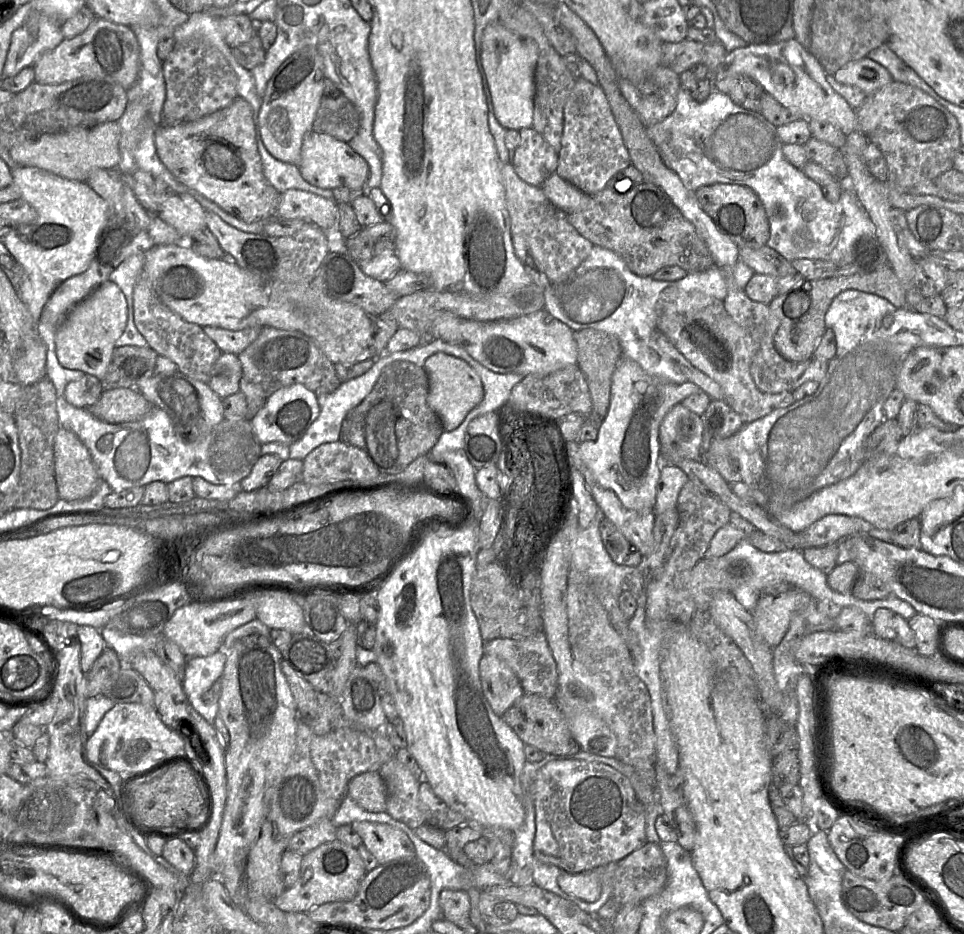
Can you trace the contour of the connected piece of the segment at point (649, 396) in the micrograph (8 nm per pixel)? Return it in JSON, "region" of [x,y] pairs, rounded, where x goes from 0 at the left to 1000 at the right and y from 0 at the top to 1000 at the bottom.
{"region":[[[645,380],[635,403],[633,433],[619,469],[601,478],[604,491],[616,515],[638,528],[656,547],[678,547],[686,503],[685,454],[691,442],[714,424],[728,419],[722,411],[682,407],[665,392]]]}

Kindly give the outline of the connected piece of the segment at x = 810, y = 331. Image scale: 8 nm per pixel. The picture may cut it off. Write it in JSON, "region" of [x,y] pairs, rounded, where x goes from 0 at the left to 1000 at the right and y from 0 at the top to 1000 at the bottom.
{"region":[[[867,297],[836,300],[812,315],[807,315],[797,327],[799,334],[808,343],[808,350],[803,359],[803,370],[814,384],[823,388],[840,385],[854,360],[856,338],[864,320],[873,312],[882,310],[868,304]]]}

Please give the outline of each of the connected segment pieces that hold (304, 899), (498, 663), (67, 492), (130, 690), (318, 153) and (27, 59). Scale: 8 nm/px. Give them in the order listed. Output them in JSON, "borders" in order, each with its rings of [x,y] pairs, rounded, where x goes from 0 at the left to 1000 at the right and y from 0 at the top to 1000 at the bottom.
{"borders":[[[[348,898],[313,916],[308,943],[293,955],[284,968],[295,976],[318,978],[337,967],[364,964],[371,955],[380,935],[370,909]]],[[[500,702],[497,709],[497,724],[501,744],[516,767],[521,768],[544,743],[537,725],[515,702]]],[[[63,457],[56,472],[56,496],[62,534],[82,535],[98,527],[104,511],[90,479]]],[[[110,693],[88,721],[89,745],[107,745],[120,753],[145,753],[161,758],[160,742],[133,706]]],[[[325,139],[316,145],[312,157],[312,172],[308,178],[314,191],[322,197],[335,202],[345,203],[360,200],[365,203],[379,203],[383,188],[383,177],[361,153],[342,145]]],[[[32,12],[26,24],[12,36],[3,82],[13,82],[23,74],[33,72],[46,57],[59,50],[65,42],[61,22],[46,14]]]]}

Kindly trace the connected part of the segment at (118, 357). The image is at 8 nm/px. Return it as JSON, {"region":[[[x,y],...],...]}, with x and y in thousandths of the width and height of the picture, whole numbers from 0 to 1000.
{"region":[[[119,372],[116,385],[123,394],[124,405],[121,414],[142,416],[146,406],[160,401],[163,377],[152,372]]]}

